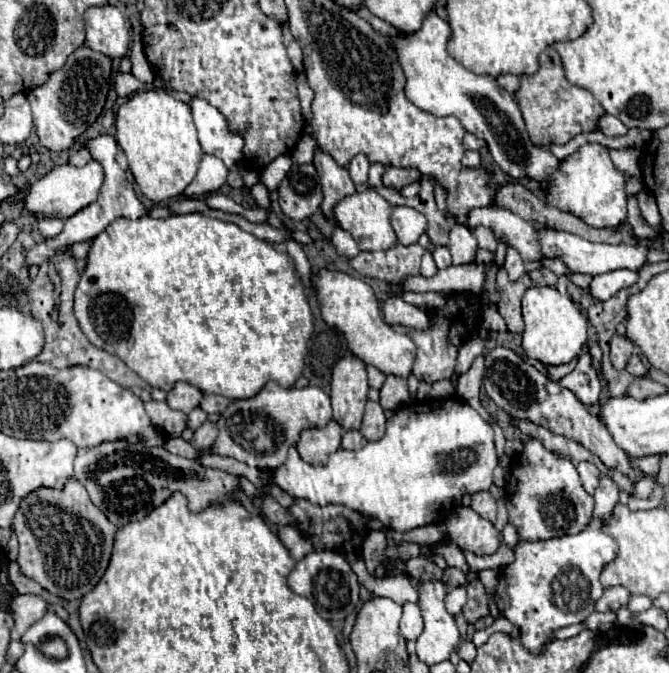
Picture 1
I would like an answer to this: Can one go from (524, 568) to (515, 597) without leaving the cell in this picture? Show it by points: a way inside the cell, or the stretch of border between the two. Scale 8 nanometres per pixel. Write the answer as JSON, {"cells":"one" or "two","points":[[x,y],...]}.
{"cells":"one","points":[[522,583]]}

